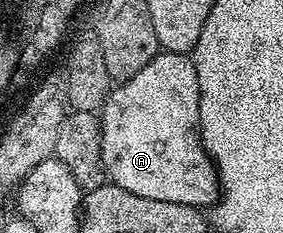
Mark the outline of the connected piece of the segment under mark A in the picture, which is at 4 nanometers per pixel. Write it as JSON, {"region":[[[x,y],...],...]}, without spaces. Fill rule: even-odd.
{"region":[[[159,52],[136,76],[132,76],[127,82],[115,85],[106,97],[106,102],[100,111],[100,125],[102,128],[102,166],[106,169],[106,177],[113,185],[124,188],[136,196],[148,196],[148,200],[168,200],[168,204],[188,204],[199,208],[213,207],[220,198],[218,184],[218,169],[214,167],[214,161],[208,157],[202,147],[202,138],[198,134],[198,117],[200,116],[200,84],[196,80],[196,68],[190,54],[171,54]]]}

